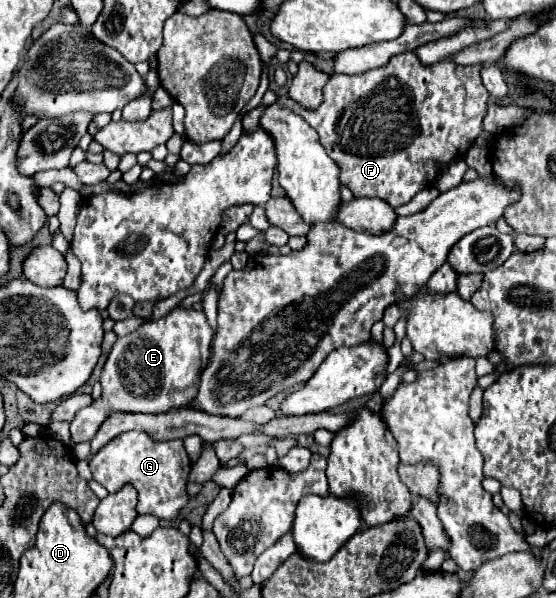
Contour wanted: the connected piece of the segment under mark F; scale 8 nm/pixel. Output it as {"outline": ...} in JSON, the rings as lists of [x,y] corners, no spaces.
{"outline":[[[402,52],[392,56],[386,66],[368,70],[354,76],[330,76],[324,86],[324,100],[318,108],[304,108],[288,94],[278,98],[282,108],[288,108],[302,116],[320,136],[320,144],[338,162],[342,182],[356,198],[376,196],[390,206],[402,206],[410,202],[422,188],[430,188],[436,182],[440,166],[464,156],[474,140],[480,136],[482,120],[488,110],[488,90],[480,76],[482,66],[462,66],[450,60],[424,66],[414,52]]]}

